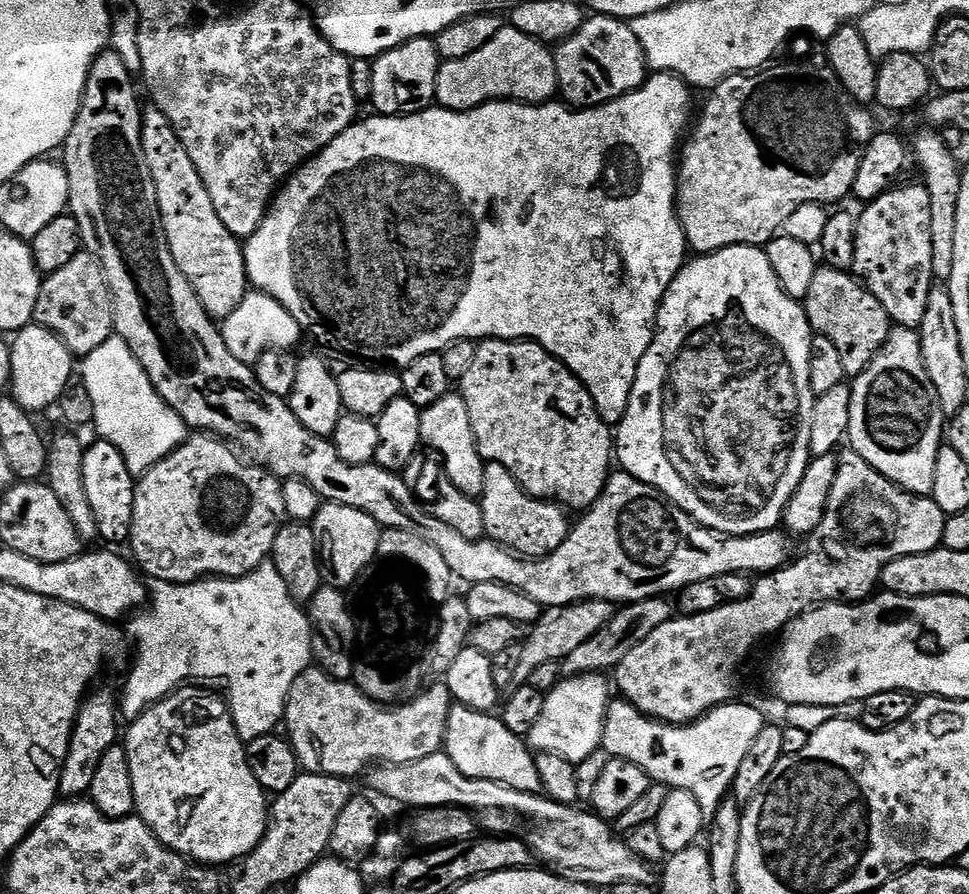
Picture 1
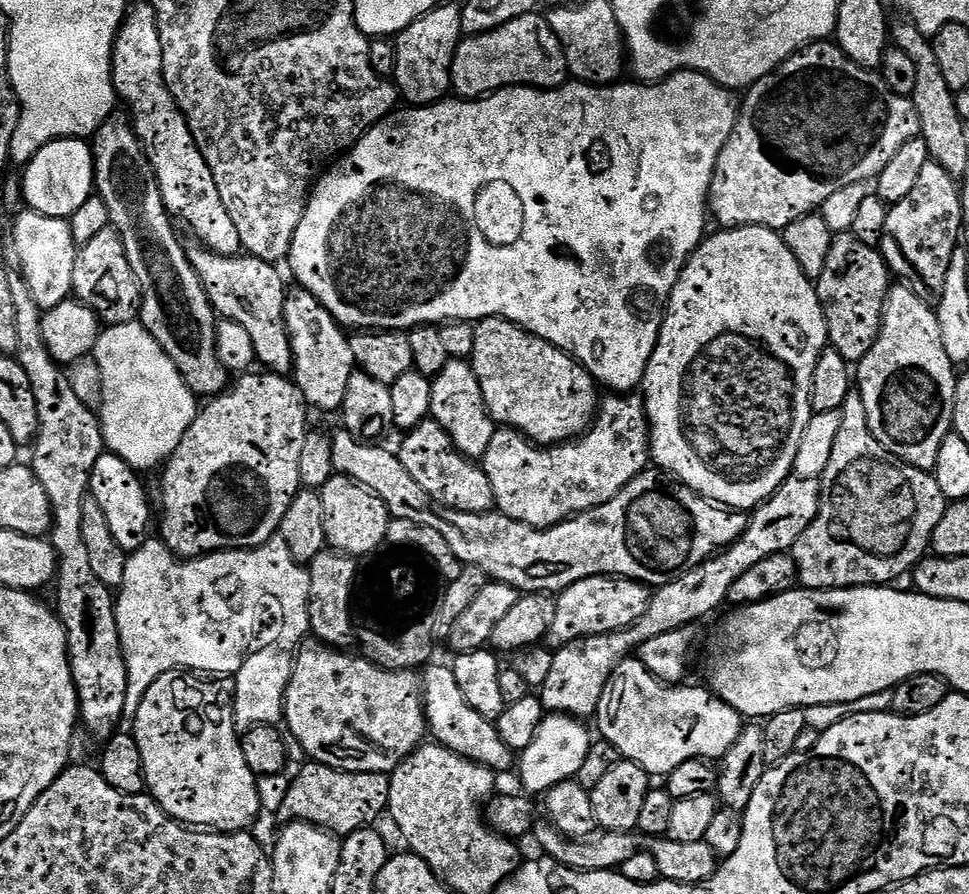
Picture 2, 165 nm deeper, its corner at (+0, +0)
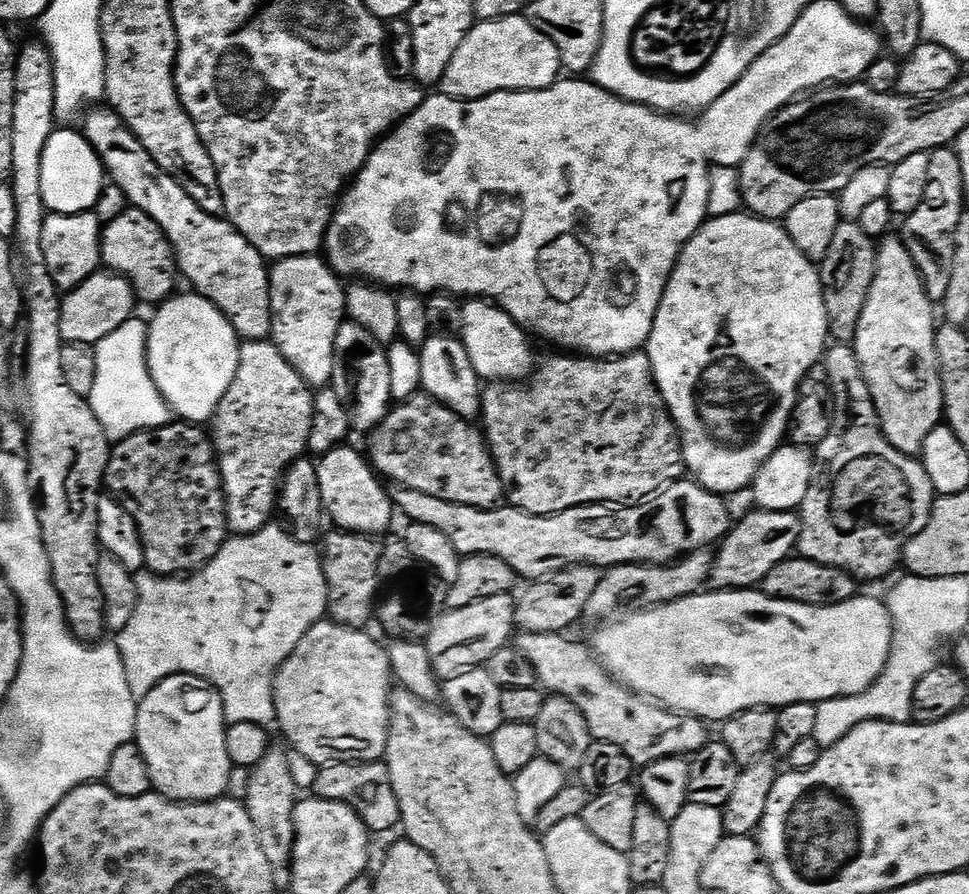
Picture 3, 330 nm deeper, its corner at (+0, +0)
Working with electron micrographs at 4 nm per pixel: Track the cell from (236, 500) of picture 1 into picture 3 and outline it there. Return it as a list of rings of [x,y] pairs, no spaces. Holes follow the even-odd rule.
[[[268,340],[241,343],[238,374],[234,374],[234,382],[230,382],[226,398],[222,398],[210,421],[212,446],[216,449],[220,477],[224,483],[228,527],[233,533],[248,536],[265,528],[273,519],[278,508],[284,473],[291,464],[305,455],[311,434],[311,422],[314,421],[314,410],[313,389],[302,378],[302,374],[298,374],[298,370],[294,370],[294,366],[290,366],[290,362],[282,358],[275,344]]]

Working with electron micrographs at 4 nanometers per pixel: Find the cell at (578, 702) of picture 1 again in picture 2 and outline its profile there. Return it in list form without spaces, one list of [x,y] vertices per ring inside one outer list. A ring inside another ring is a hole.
[[[545,715],[542,726],[538,726],[538,734],[534,734],[534,742],[530,742],[530,746],[526,746],[526,750],[518,756],[520,780],[524,783],[525,793],[546,794],[554,786],[575,778],[578,770],[582,770],[582,762],[594,740],[588,737],[587,730],[580,724],[583,723],[574,716]]]

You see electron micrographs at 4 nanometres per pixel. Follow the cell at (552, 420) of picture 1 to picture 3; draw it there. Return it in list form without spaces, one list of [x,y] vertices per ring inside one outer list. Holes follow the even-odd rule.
[[[468,298],[462,304],[462,326],[459,339],[470,354],[470,366],[484,382],[520,382],[531,377],[538,359],[532,353],[529,333],[517,324],[516,319],[500,309],[500,305],[483,298]]]

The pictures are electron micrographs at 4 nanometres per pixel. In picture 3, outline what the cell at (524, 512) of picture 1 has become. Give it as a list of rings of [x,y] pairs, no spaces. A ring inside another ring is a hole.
[[[647,351],[631,352],[625,356],[593,358],[579,354],[556,354],[541,363],[527,382],[492,382],[484,388],[482,431],[488,441],[488,449],[496,463],[507,503],[531,516],[553,516],[562,510],[581,508],[584,504],[628,506],[647,500],[685,475],[684,455],[680,449],[680,433],[668,412],[666,402],[656,385]]]

